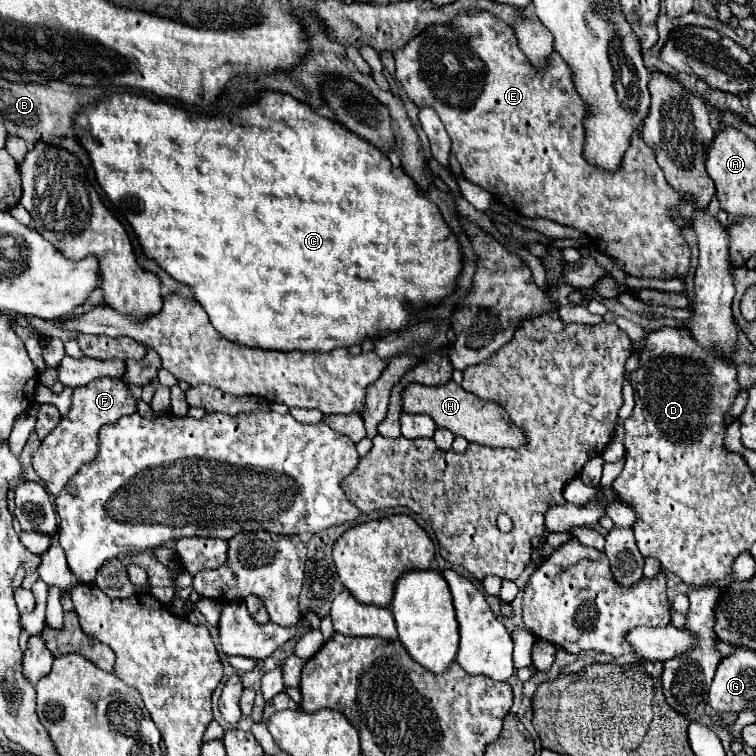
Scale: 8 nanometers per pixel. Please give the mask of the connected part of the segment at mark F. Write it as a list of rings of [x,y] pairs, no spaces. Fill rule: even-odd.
[[[98,378],[86,386],[74,388],[72,394],[72,406],[68,414],[60,420],[60,424],[42,440],[40,448],[32,456],[32,466],[40,480],[46,484],[46,488],[56,496],[64,486],[70,482],[70,478],[78,472],[82,464],[88,464],[96,458],[96,446],[98,446],[98,430],[104,424],[112,424],[122,416],[136,412],[136,398],[132,396],[128,384],[124,384],[120,378]]]

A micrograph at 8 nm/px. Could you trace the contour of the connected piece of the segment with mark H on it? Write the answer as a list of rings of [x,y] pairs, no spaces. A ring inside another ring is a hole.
[[[450,380],[446,386],[422,386],[410,384],[402,394],[402,408],[414,414],[428,414],[438,428],[450,430],[454,436],[464,436],[468,442],[476,442],[482,446],[504,446],[504,448],[520,448],[526,444],[524,430],[516,426],[508,412],[496,402],[484,402],[474,394],[466,392],[460,384]]]

